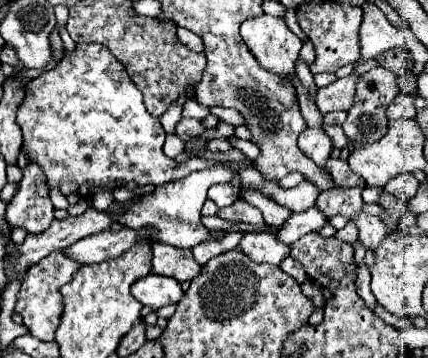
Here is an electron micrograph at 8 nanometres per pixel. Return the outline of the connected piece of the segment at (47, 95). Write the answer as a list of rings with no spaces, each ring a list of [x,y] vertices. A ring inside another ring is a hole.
[[[99,43],[77,45],[71,55],[65,55],[61,63],[51,69],[43,71],[39,77],[31,79],[25,87],[27,95],[25,101],[19,105],[17,123],[23,129],[23,149],[29,161],[37,163],[47,177],[49,187],[59,187],[63,195],[77,193],[81,197],[93,197],[97,191],[113,191],[115,187],[127,185],[135,181],[139,187],[143,185],[163,185],[173,179],[181,179],[197,169],[209,169],[215,165],[230,165],[235,172],[245,168],[255,168],[253,160],[240,163],[209,161],[209,159],[189,159],[189,161],[175,161],[163,153],[163,137],[165,129],[161,121],[143,105],[143,95],[129,79],[125,67]]]

